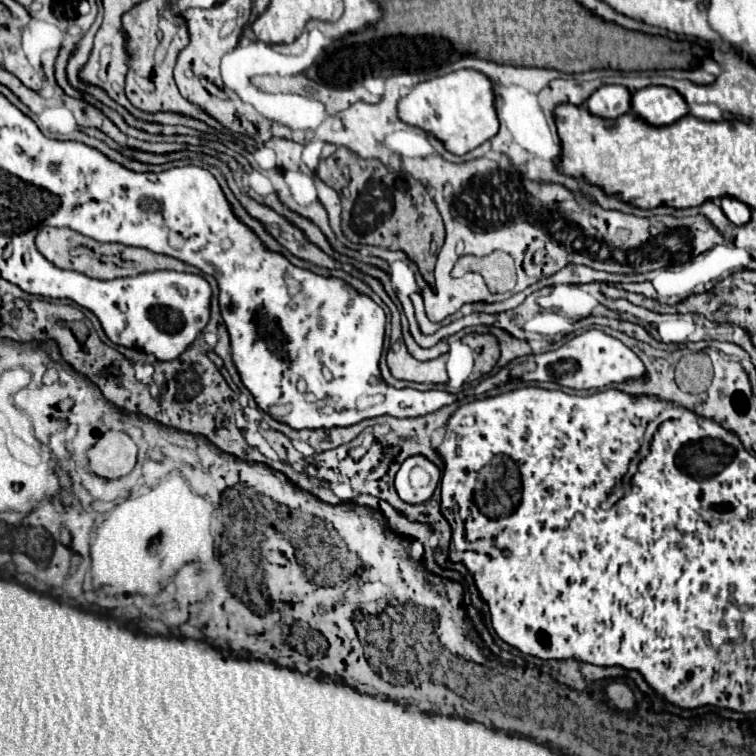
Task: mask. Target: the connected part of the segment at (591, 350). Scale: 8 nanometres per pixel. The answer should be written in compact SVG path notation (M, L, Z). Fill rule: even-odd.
M588 330L584 334L574 336L564 346L560 346L554 352L536 354L536 356L524 356L516 362L534 362L536 368L532 372L526 372L522 376L524 382L556 382L568 388L576 390L590 390L590 388L604 388L608 384L620 384L626 380L644 380L646 378L646 366L644 362L626 348L620 340L604 334L602 330Z

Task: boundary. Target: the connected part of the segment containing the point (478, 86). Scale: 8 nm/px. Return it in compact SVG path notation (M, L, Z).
M456 70L444 76L416 84L400 102L398 118L406 124L422 128L452 154L466 154L490 140L498 132L498 118L494 110L494 82L476 70Z

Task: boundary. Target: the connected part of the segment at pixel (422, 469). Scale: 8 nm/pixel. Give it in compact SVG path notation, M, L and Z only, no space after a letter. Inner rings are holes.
M414 456L402 464L398 490L402 500L410 504L420 504L432 496L438 482L440 482L440 470L424 456Z

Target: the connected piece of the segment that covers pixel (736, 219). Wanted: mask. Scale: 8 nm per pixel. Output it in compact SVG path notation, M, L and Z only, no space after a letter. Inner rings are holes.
M726 196L726 198L722 198L720 206L722 206L722 212L728 216L728 220L734 222L736 226L742 226L742 224L750 222L750 214L752 212L750 212L750 208L744 202L738 202L736 198Z

